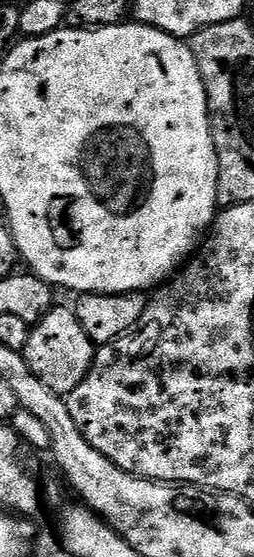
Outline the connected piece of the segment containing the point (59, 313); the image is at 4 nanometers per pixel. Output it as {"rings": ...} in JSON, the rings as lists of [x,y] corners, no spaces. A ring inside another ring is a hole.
{"rings":[[[55,304],[40,322],[32,325],[29,344],[25,344],[22,356],[45,388],[66,396],[91,371],[96,349],[95,343],[85,336],[85,328],[81,328],[81,320],[77,320],[74,309],[70,305]]]}

